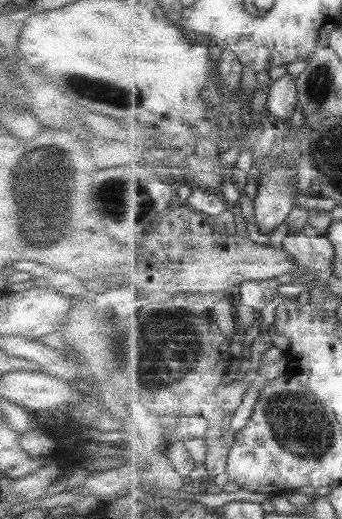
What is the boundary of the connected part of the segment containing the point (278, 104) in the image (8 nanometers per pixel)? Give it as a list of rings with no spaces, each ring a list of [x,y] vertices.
[[[285,74],[269,82],[270,90],[266,101],[266,110],[278,122],[289,120],[298,105],[298,88],[296,78]]]

